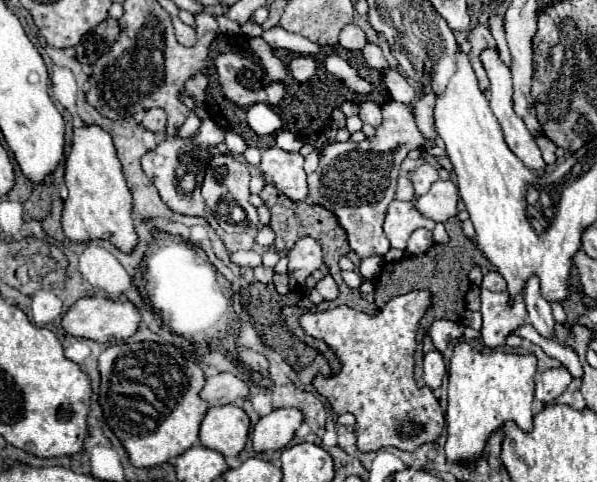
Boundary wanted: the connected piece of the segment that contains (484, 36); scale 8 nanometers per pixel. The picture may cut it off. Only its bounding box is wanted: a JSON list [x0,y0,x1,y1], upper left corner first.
[468,26,496,92]

